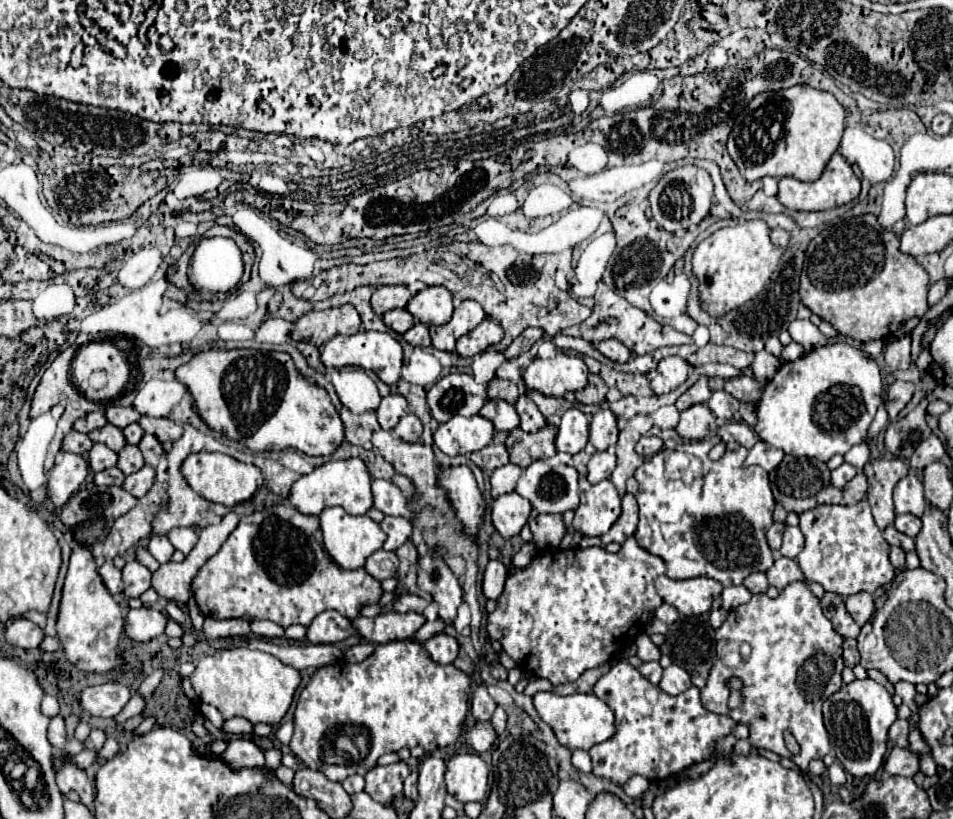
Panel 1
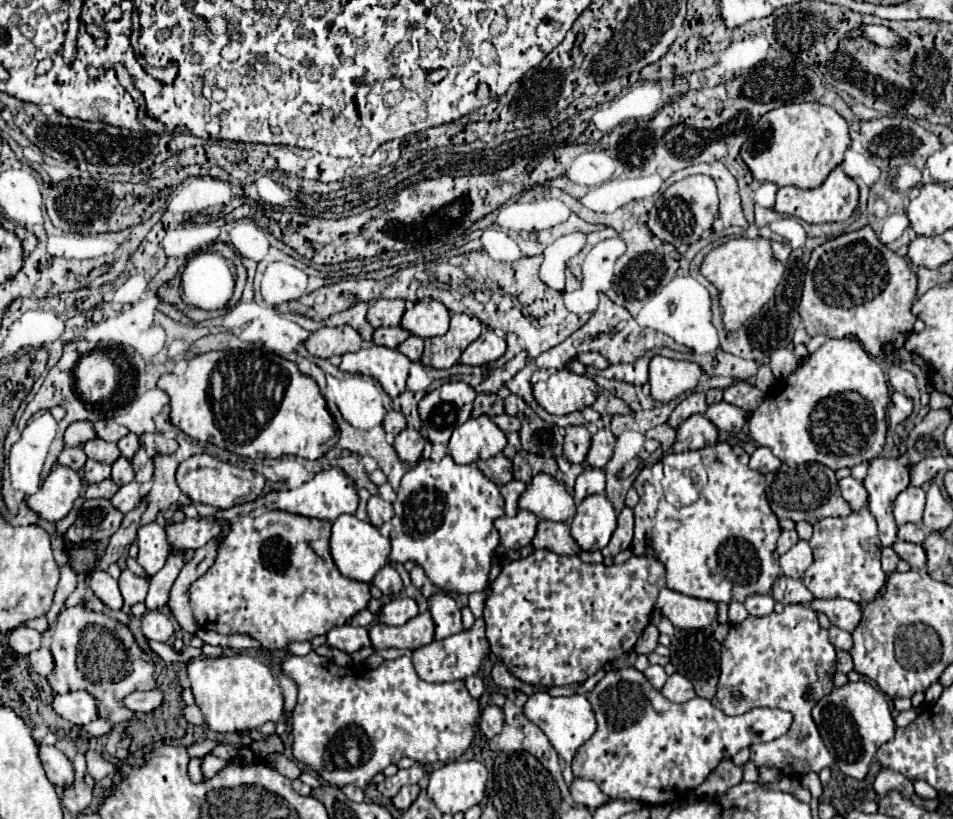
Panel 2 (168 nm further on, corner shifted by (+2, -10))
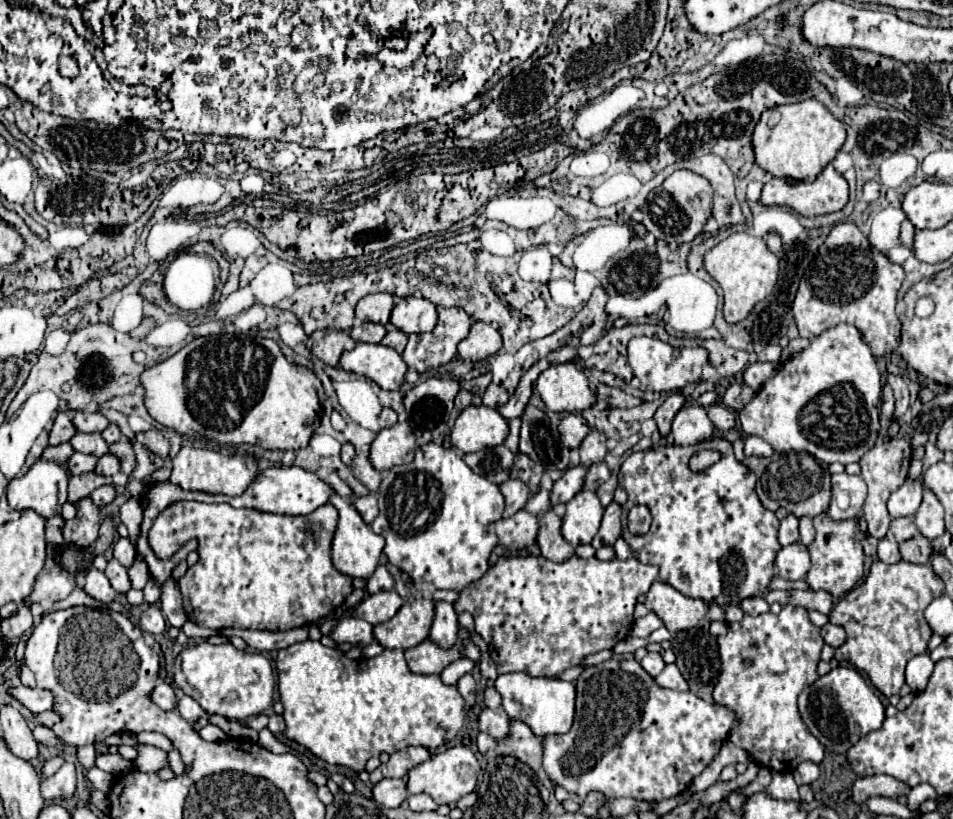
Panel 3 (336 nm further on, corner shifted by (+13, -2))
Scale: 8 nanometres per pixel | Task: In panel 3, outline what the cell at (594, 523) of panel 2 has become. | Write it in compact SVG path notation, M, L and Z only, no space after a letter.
M580 490L568 504L566 504L566 516L562 518L562 536L572 544L572 546L580 546L580 544L590 544L592 538L596 536L598 528L600 528L600 520L604 514L604 508L596 496L596 492L592 490Z

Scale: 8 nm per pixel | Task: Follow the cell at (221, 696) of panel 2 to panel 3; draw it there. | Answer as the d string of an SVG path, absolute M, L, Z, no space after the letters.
M200 642L198 646L190 646L182 650L174 662L174 682L180 690L184 690L188 696L192 696L208 714L220 714L228 720L246 720L248 716L256 716L264 712L268 706L272 706L272 694L274 694L274 672L272 664L258 652L244 652L234 648L232 644L208 644Z

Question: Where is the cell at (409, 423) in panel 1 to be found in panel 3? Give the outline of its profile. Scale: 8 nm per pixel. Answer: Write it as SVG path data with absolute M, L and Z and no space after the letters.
M398 422L378 432L372 442L370 460L376 470L384 472L398 464L410 464L416 452L416 436L406 422Z

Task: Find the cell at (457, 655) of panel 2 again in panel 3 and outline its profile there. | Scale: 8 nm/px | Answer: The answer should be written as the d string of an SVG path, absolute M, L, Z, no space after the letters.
M424 640L414 648L404 652L408 668L416 674L440 674L446 666L462 658L462 646L454 644L452 648L442 648L432 640Z

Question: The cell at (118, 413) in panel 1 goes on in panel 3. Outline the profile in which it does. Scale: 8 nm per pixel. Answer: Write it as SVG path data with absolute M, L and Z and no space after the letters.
M76 412L74 418L72 418L72 422L76 424L76 428L80 432L104 432L110 426L110 422L100 412L96 412L96 414Z

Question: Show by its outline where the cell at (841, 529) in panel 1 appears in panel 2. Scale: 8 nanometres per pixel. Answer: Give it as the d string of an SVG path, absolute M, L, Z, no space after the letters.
M867 508L849 514L847 518L823 518L813 526L813 538L809 540L815 562L803 576L803 584L815 598L845 598L857 604L871 602L885 584L887 574L881 570L881 542L877 536L877 522Z

